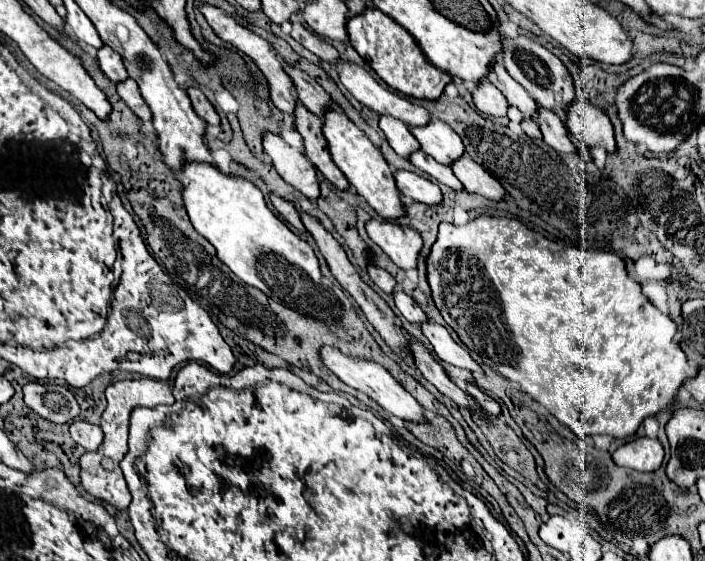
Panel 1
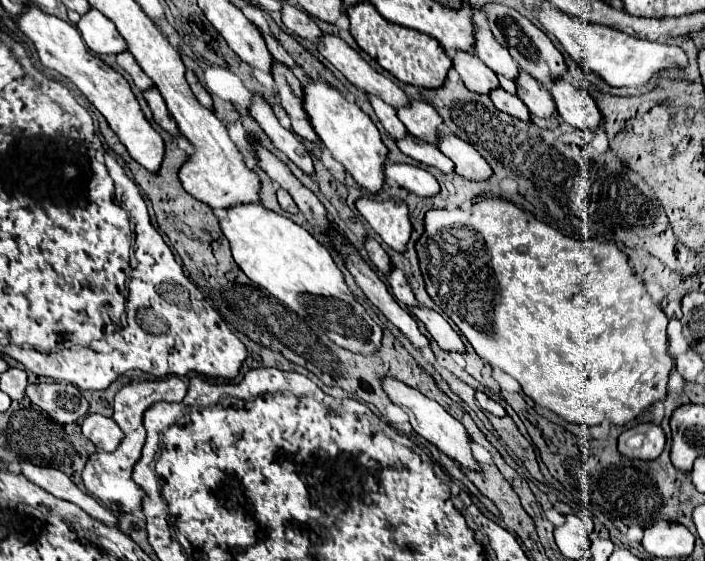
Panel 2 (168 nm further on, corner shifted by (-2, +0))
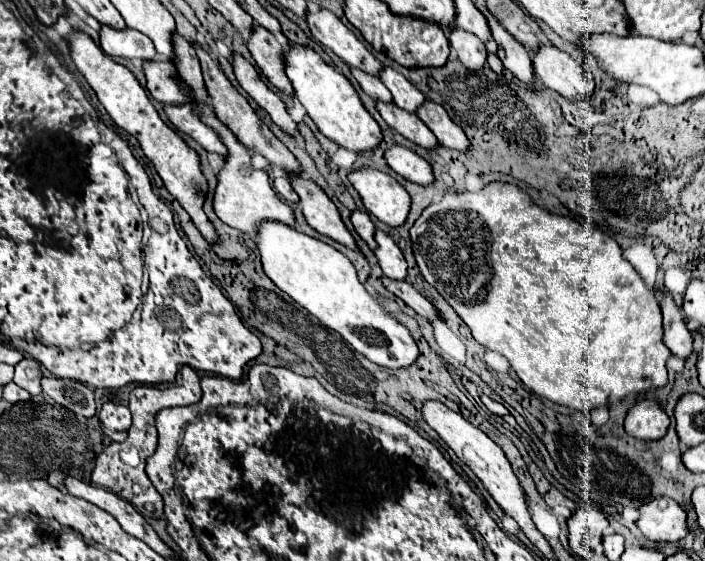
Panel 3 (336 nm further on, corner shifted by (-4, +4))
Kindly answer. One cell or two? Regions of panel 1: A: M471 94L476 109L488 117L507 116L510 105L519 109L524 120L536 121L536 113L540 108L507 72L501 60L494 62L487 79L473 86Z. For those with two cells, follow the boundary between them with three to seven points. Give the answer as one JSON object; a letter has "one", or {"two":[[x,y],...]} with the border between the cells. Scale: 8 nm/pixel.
{"A":{"two":[[486,80],[499,91],[510,104]]}}

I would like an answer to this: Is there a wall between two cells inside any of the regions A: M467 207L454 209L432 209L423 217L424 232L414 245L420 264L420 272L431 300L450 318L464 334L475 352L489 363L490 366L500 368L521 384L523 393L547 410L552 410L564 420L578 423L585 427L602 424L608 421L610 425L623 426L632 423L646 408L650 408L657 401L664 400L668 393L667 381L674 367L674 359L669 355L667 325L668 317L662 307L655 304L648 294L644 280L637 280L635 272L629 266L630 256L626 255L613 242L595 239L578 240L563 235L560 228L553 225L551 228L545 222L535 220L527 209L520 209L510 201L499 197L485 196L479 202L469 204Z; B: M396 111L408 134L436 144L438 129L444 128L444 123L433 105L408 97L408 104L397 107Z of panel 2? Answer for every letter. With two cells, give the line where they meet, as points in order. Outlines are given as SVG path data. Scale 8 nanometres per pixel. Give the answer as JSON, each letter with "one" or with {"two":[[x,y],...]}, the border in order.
{"A":"one","B":"one"}

